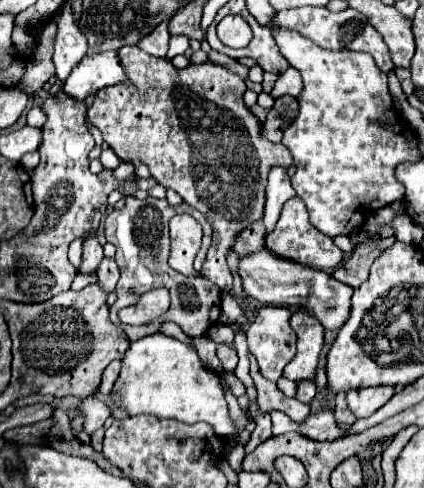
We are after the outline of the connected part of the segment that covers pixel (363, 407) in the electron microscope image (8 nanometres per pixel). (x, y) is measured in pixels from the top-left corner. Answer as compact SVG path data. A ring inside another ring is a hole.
M374 386L374 388L362 388L362 390L350 390L348 392L348 406L356 414L356 418L366 418L374 414L380 406L384 406L394 396L392 386Z

